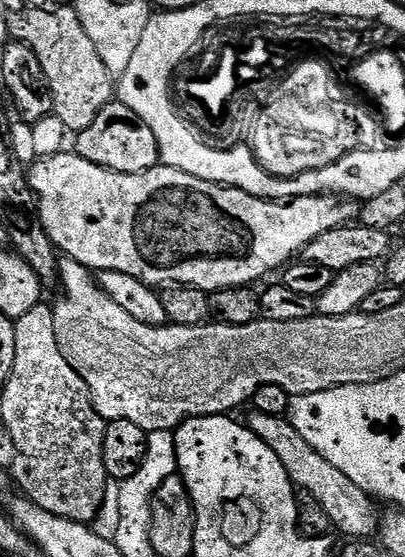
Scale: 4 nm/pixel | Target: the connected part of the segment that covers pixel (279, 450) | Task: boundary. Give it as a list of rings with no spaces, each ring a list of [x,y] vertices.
[[[257,411],[251,414],[248,428],[260,439],[264,439],[268,447],[272,447],[276,459],[284,463],[284,471],[288,471],[291,483],[302,493],[312,495],[312,499],[316,499],[316,503],[324,507],[335,530],[339,529],[344,536],[350,537],[346,539],[370,539],[379,532],[380,509],[377,509],[379,506],[375,498],[360,491],[360,487],[356,487],[356,483],[352,483],[352,479],[348,479],[344,471],[332,467],[332,463],[328,463],[324,455],[317,453],[312,443],[308,443],[308,439],[304,439],[304,435],[300,435],[300,431],[296,431],[296,427],[286,417],[264,415]]]

